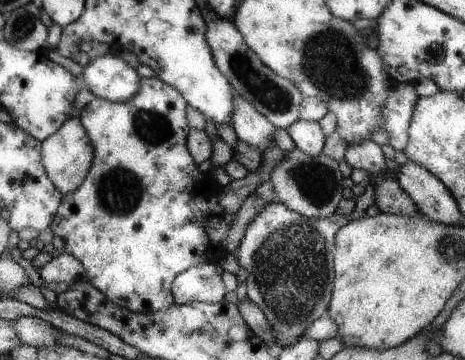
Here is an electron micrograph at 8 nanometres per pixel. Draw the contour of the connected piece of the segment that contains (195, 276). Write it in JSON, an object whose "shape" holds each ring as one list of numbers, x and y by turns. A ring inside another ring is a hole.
{"shape":[[204,263,190,267,173,280,171,291,177,305,193,302,216,304,226,296,221,264]]}

